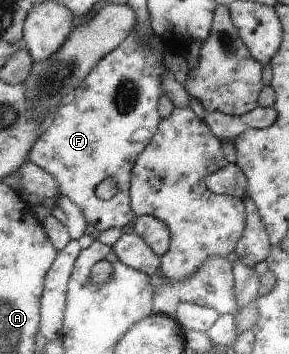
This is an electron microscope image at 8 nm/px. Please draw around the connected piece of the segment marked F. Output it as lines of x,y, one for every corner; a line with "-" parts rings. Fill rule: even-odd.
136,30
131,31
132,34
129,34
118,48
96,63
83,80
83,86
75,90
74,100
59,108
52,125
37,137
33,147
29,149
29,160
54,177
60,196
69,198
80,208
92,232
122,228
134,220
129,197
132,169
138,155
158,133
158,124
162,119
159,113
159,99
163,95
160,74
154,74
156,70
152,68
153,64
163,63
162,54
138,42
142,38
136,34
-
105,178
113,178
117,182
117,194
107,201
94,195
96,186

